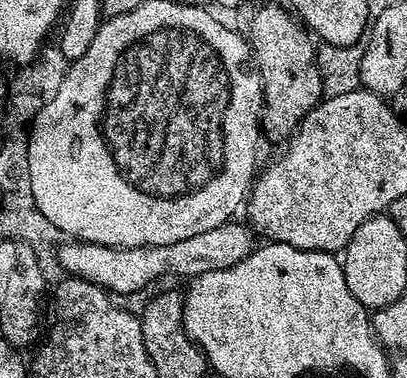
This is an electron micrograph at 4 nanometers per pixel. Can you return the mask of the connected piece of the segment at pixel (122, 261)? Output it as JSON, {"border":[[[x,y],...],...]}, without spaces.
{"border":[[[227,220],[211,232],[199,232],[195,236],[187,236],[187,240],[179,240],[166,246],[123,248],[69,240],[58,252],[57,258],[66,270],[66,275],[90,282],[93,286],[100,286],[110,295],[137,294],[144,286],[151,285],[156,278],[161,278],[164,274],[183,274],[183,278],[188,280],[197,278],[203,272],[215,272],[239,264],[255,249],[254,231],[248,225],[245,226]]]}

